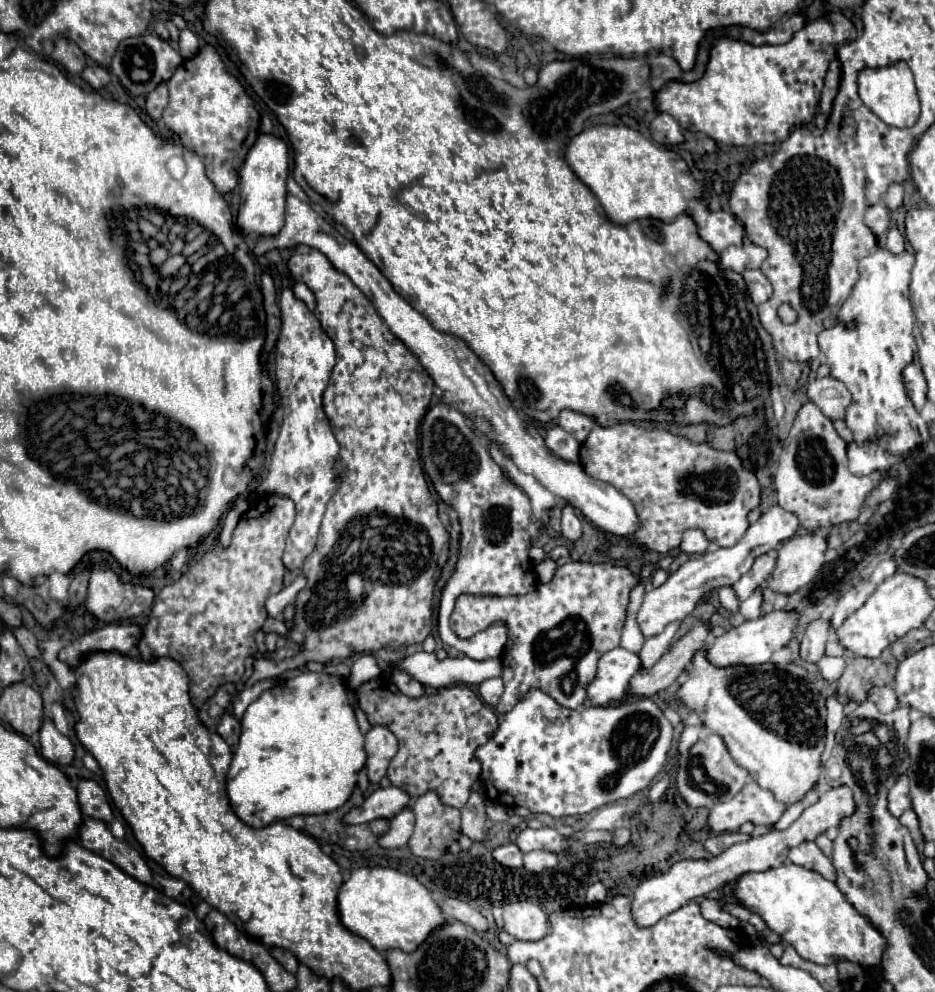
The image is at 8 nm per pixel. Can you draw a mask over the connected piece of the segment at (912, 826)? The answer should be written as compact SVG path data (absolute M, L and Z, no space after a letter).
M910 808L910 810L906 810L900 818L898 818L910 832L918 832L918 816L916 816L916 812Z

